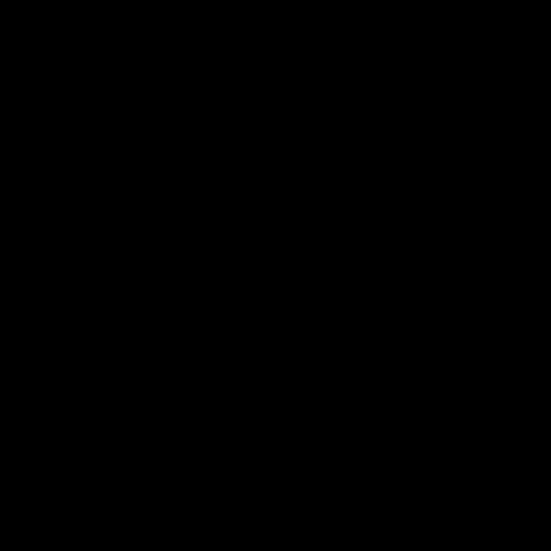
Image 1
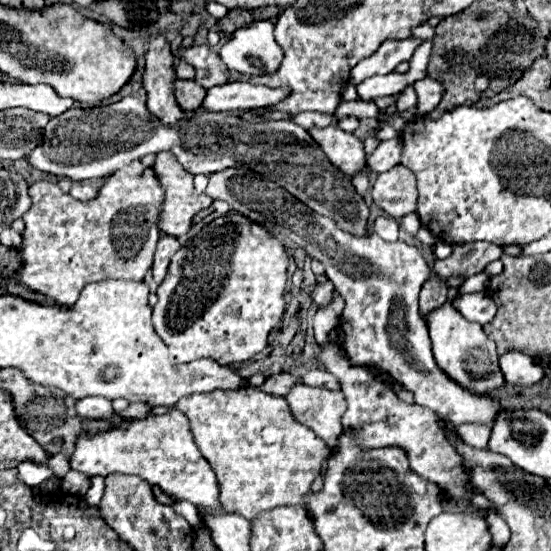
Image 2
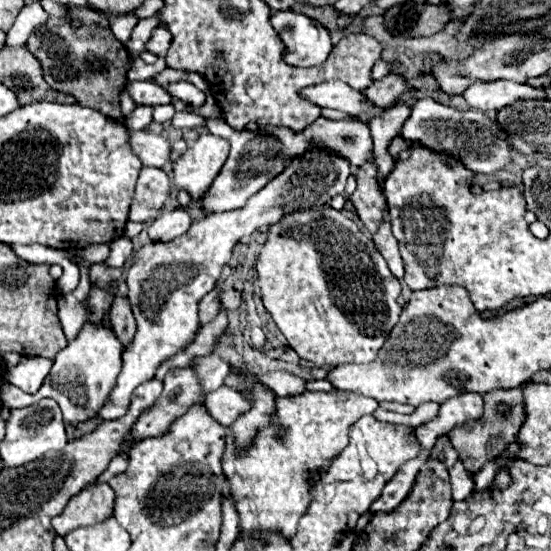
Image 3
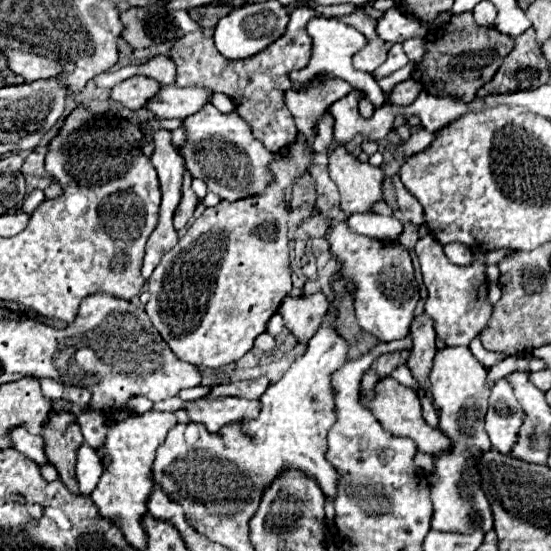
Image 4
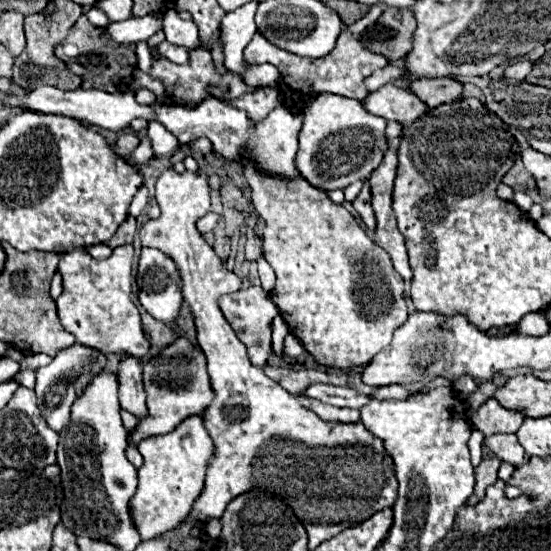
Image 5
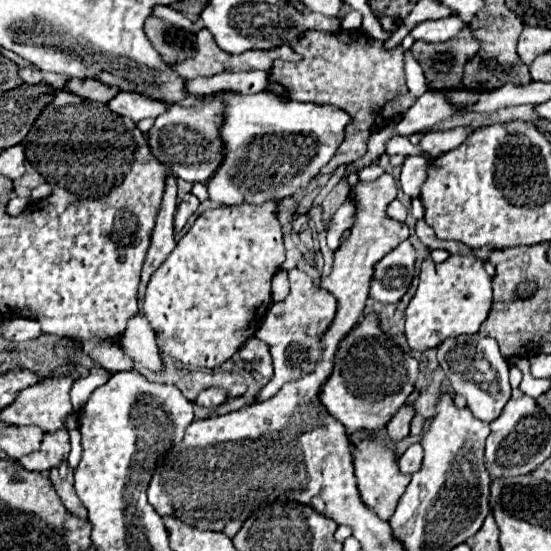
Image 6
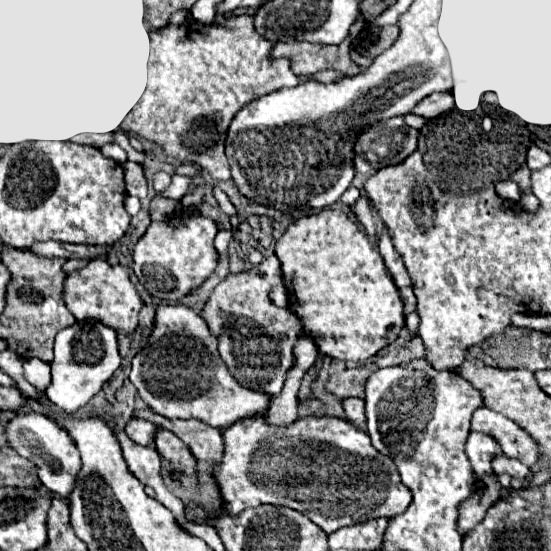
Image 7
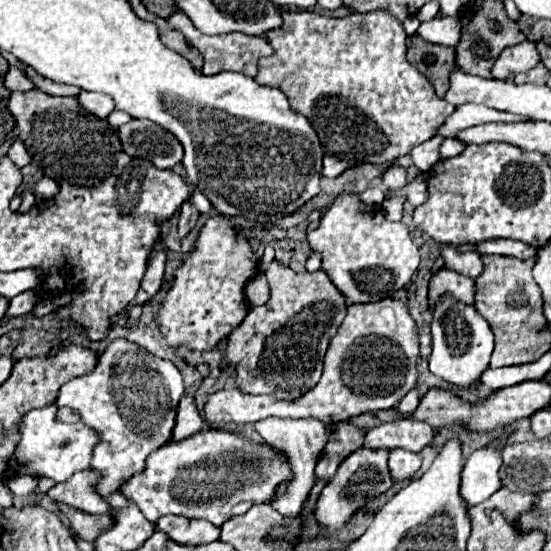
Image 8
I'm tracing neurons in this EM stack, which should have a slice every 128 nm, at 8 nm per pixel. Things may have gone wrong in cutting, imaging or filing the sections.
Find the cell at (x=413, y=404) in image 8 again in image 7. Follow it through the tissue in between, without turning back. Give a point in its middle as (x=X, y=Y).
(x=205, y=442)

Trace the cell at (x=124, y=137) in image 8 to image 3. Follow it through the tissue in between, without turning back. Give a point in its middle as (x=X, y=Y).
(x=167, y=280)

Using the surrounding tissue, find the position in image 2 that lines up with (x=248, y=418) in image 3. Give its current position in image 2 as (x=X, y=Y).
(x=302, y=418)

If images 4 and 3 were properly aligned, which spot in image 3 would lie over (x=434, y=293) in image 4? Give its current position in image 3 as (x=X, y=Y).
(x=116, y=293)

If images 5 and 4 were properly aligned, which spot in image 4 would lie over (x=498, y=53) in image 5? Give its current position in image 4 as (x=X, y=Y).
(x=52, y=53)

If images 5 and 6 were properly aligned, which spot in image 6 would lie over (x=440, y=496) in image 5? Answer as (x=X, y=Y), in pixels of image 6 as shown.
(x=110, y=496)

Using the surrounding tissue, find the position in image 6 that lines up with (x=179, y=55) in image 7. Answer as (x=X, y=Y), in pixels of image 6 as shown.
(x=371, y=55)

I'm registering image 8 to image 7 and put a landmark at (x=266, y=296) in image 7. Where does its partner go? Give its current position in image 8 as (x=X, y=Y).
(x=284, y=296)

